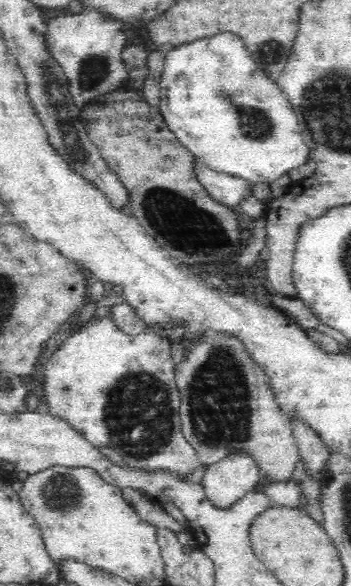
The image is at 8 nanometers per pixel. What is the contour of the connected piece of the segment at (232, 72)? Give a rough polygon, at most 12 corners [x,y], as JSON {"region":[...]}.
{"region":[[240,37],[173,48],[158,107],[197,161],[271,184],[310,159]]}

